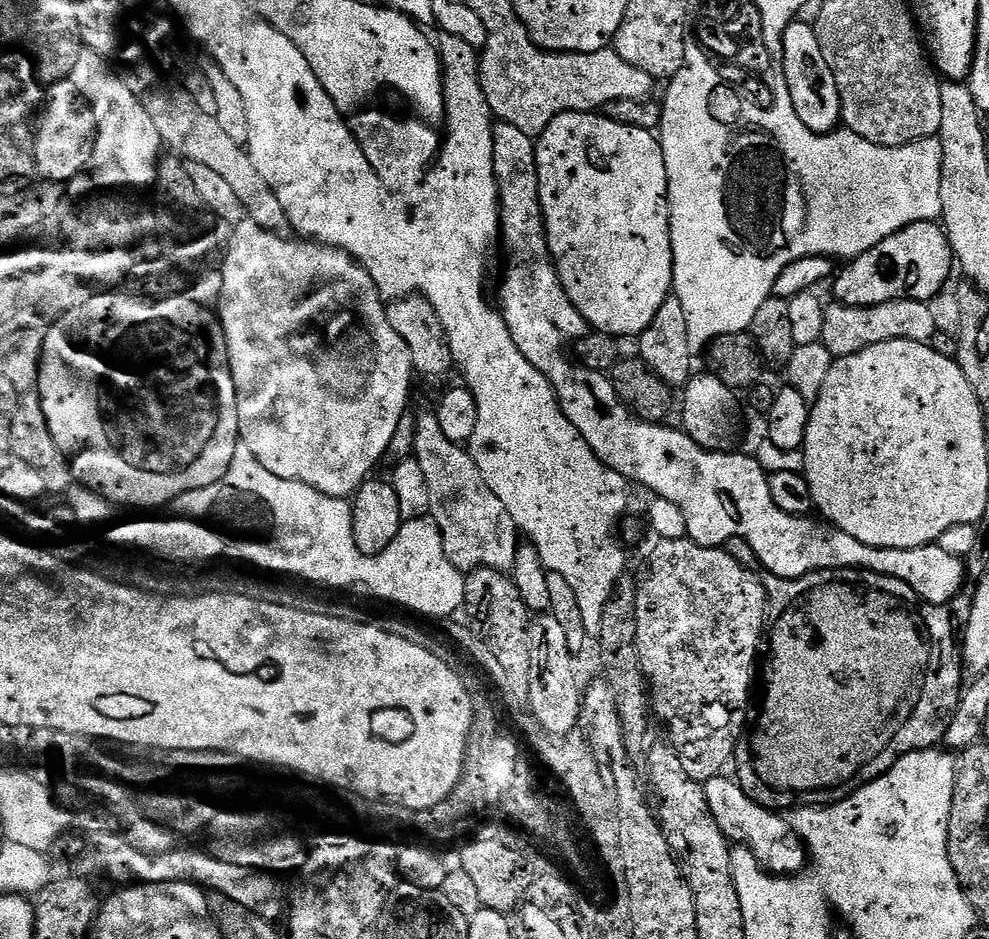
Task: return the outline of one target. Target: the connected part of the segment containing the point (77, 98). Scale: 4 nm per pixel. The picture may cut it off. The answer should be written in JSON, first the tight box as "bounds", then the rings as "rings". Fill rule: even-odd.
{"bounds":[36,80,98,184],"rings":[[[59,80],[48,92],[36,129],[36,170],[39,179],[54,184],[75,180],[92,163],[98,143],[98,114],[84,98],[76,81]]]}

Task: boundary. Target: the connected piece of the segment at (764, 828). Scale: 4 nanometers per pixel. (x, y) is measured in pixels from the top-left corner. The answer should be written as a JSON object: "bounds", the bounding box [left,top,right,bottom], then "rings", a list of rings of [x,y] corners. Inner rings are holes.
{"bounds":[704,774,806,874],"rings":[[[721,774],[704,784],[704,793],[708,799],[710,810],[724,831],[729,841],[739,842],[754,852],[761,865],[766,866],[772,874],[796,874],[805,867],[806,848],[798,837],[792,833],[792,828],[783,820],[783,815],[755,804],[748,797],[735,779],[727,780],[727,775]]]}

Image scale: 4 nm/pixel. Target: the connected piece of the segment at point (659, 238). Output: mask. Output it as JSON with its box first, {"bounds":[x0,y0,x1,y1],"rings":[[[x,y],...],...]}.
{"bounds":[542,112,674,338],"rings":[[[563,112],[543,132],[542,140],[545,140],[552,147],[552,197],[547,197],[546,200],[547,207],[551,211],[547,213],[546,223],[548,238],[552,245],[552,255],[558,261],[560,280],[564,283],[564,288],[568,292],[569,298],[574,302],[576,309],[601,333],[607,333],[615,338],[623,338],[622,336],[638,338],[652,325],[656,315],[674,292],[672,281],[674,233],[672,231],[672,210],[668,197],[668,170],[664,161],[664,148],[653,133],[638,130],[634,126],[626,126],[622,122],[614,122],[610,117],[594,112]]]}

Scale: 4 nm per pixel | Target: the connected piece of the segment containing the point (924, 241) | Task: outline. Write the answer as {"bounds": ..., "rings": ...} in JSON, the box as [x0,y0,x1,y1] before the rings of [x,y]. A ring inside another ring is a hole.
{"bounds":[832,220,954,308],"rings":[[[923,220],[878,242],[869,252],[851,261],[846,274],[835,277],[832,292],[841,305],[869,308],[891,300],[933,300],[945,291],[948,275],[954,272],[954,257],[948,233],[936,220]]]}

